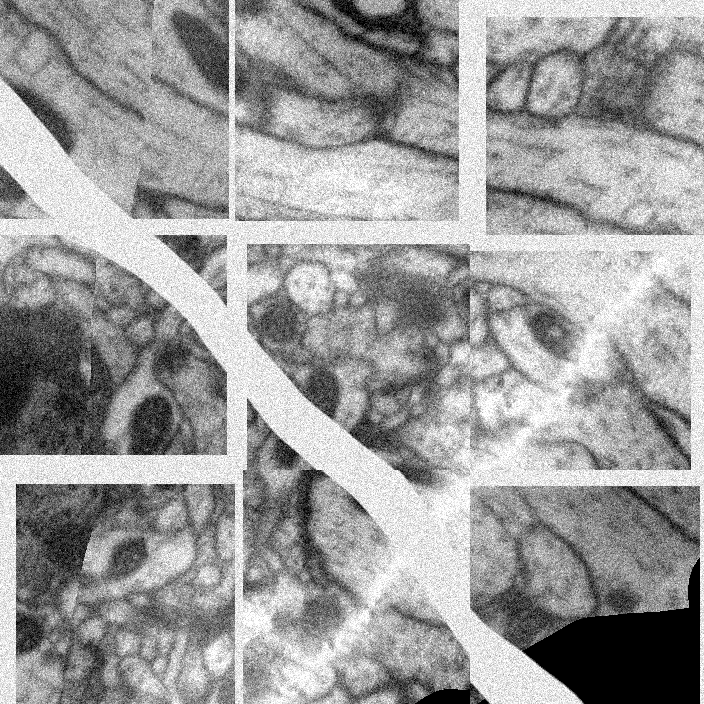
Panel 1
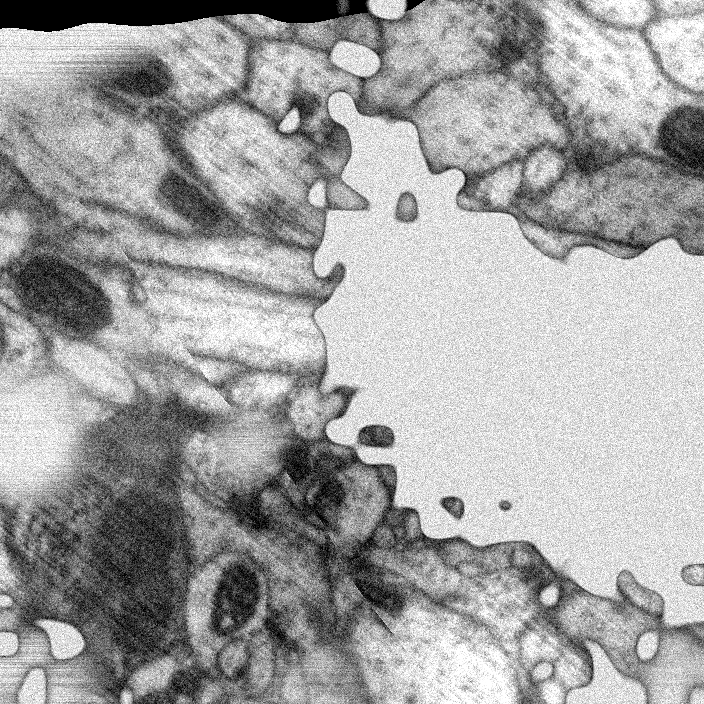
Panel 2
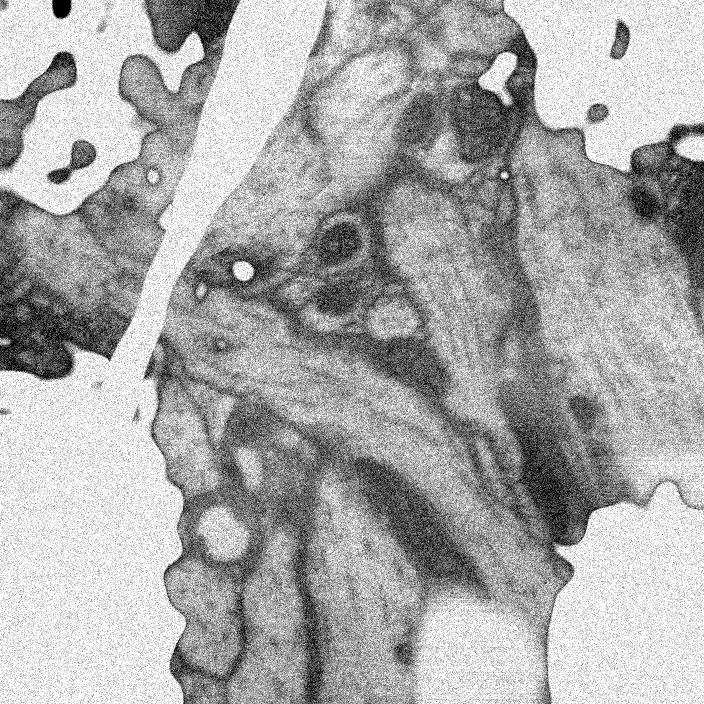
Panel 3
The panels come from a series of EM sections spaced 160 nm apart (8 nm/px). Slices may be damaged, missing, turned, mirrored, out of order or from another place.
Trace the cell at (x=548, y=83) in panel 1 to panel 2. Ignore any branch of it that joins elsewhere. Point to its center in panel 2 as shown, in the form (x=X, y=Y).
(x=545, y=164)

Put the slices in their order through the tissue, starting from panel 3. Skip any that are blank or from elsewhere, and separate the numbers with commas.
3, 2, 1

